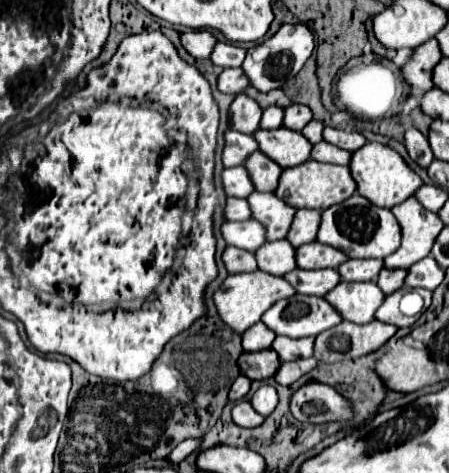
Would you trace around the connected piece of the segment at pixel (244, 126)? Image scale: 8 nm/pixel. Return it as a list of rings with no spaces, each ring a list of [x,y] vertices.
[[[238,94],[230,104],[230,128],[242,134],[254,134],[260,124],[260,112],[262,108],[256,100]]]

